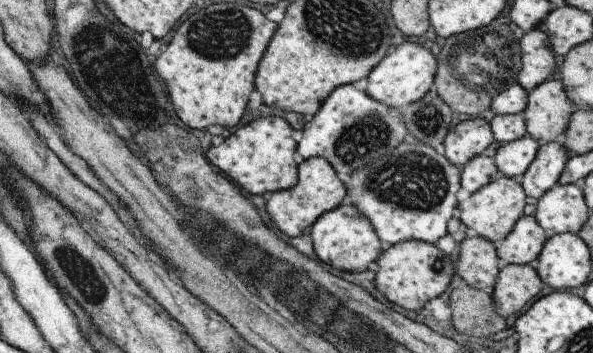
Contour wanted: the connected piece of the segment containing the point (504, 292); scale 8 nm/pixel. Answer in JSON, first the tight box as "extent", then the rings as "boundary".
{"extent":[490,264,544,318],"boundary":[[[506,264],[501,266],[497,283],[490,292],[497,313],[507,318],[521,313],[544,286],[534,264]]]}

